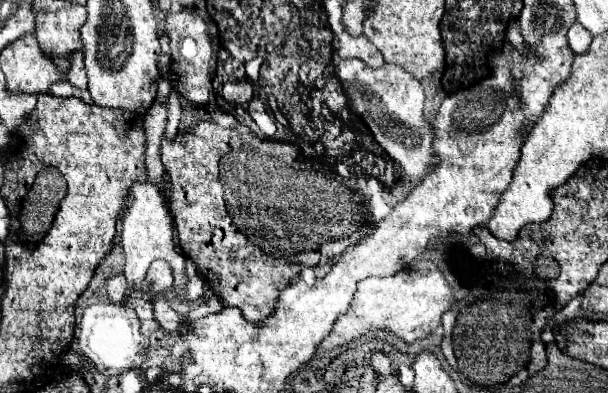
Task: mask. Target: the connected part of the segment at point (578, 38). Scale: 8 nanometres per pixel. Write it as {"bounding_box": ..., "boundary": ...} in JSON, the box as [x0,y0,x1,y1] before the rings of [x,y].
{"bounding_box":[568,22,592,54],"boundary":[[[574,22],[572,28],[568,30],[568,42],[570,42],[570,48],[574,50],[574,54],[582,54],[588,50],[590,42],[592,42],[592,34],[582,28],[580,22]]]}

